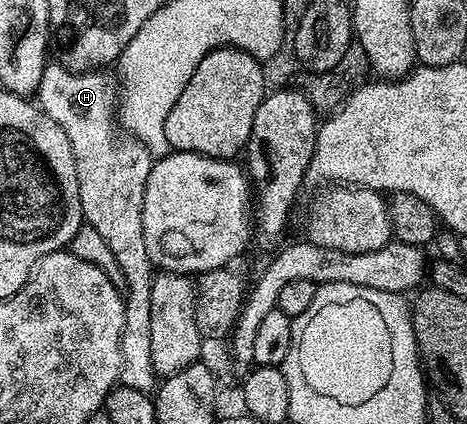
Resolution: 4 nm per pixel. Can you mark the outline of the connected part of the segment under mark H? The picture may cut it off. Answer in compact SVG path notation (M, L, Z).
M49 63L44 66L38 104L66 131L76 160L84 220L106 239L118 259L118 267L122 267L122 275L126 275L119 384L151 394L158 385L158 374L150 359L150 291L154 266L150 255L146 255L142 199L154 158L140 140L122 128L118 120L118 81L108 71L76 73L59 63Z

